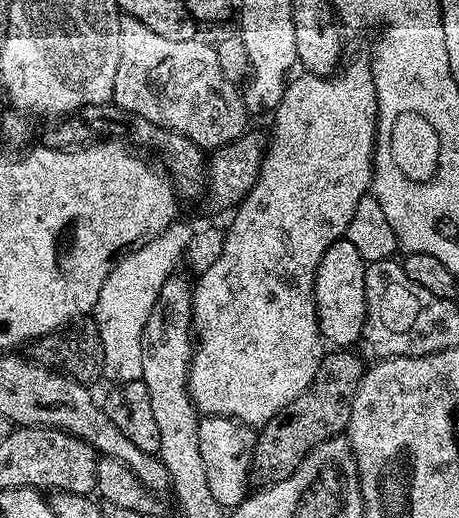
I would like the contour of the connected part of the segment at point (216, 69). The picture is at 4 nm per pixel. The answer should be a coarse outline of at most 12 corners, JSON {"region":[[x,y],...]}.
{"region":[[120,19],[115,105],[205,152],[249,129],[217,47]]}

